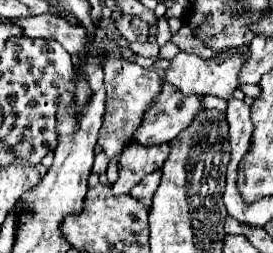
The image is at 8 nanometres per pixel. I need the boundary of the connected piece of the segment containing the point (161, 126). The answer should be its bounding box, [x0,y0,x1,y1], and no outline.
[133,84,203,146]

